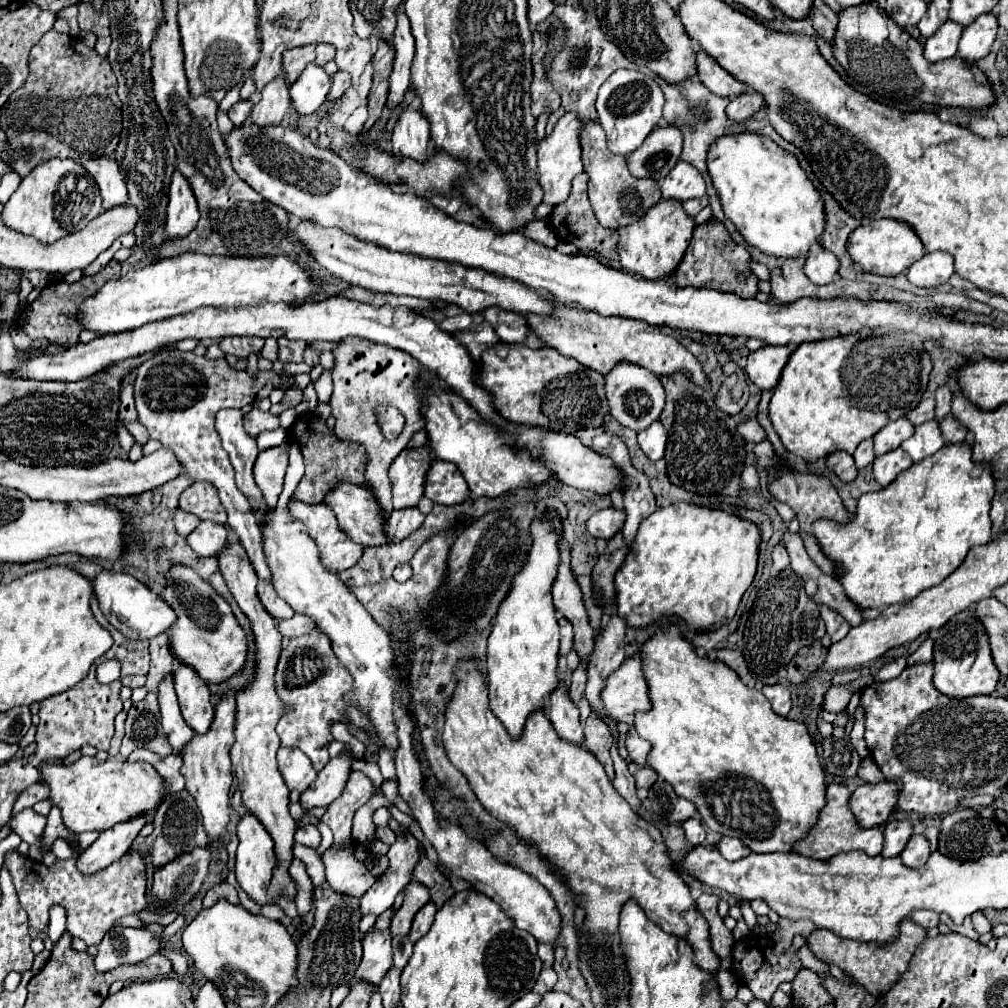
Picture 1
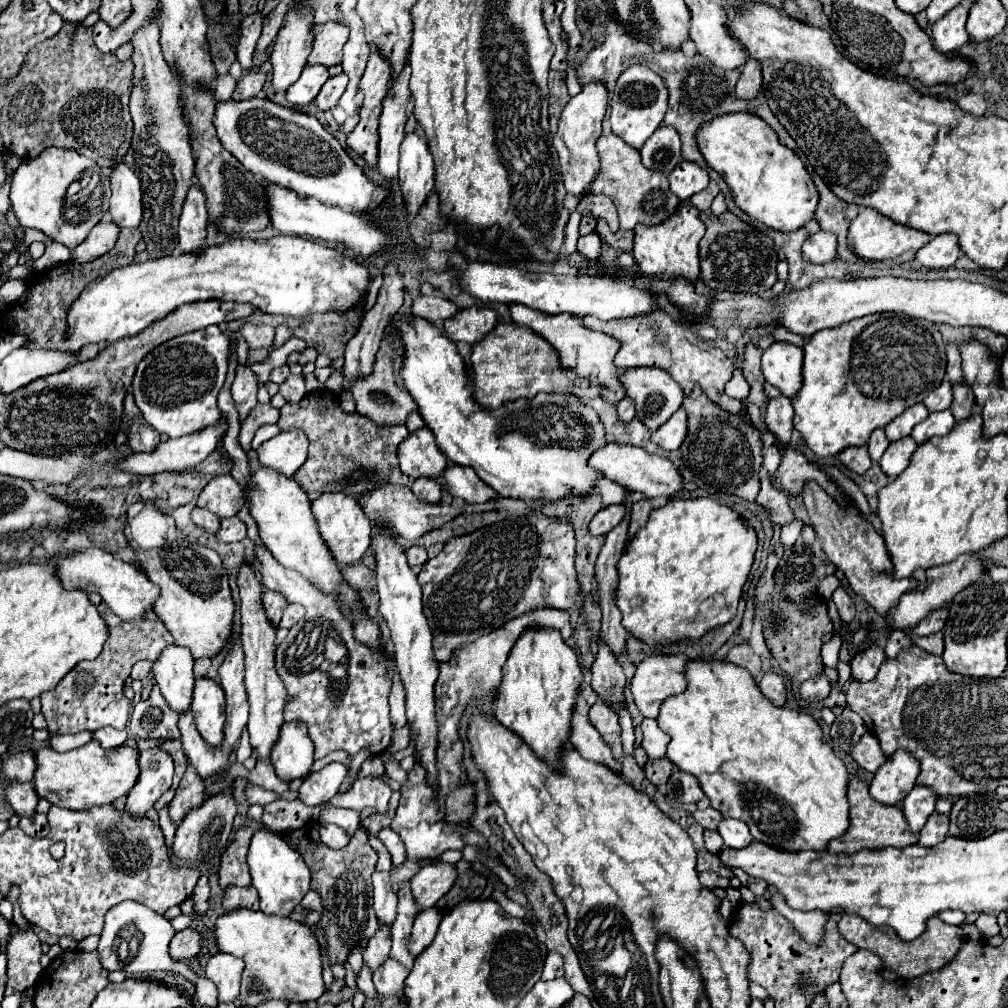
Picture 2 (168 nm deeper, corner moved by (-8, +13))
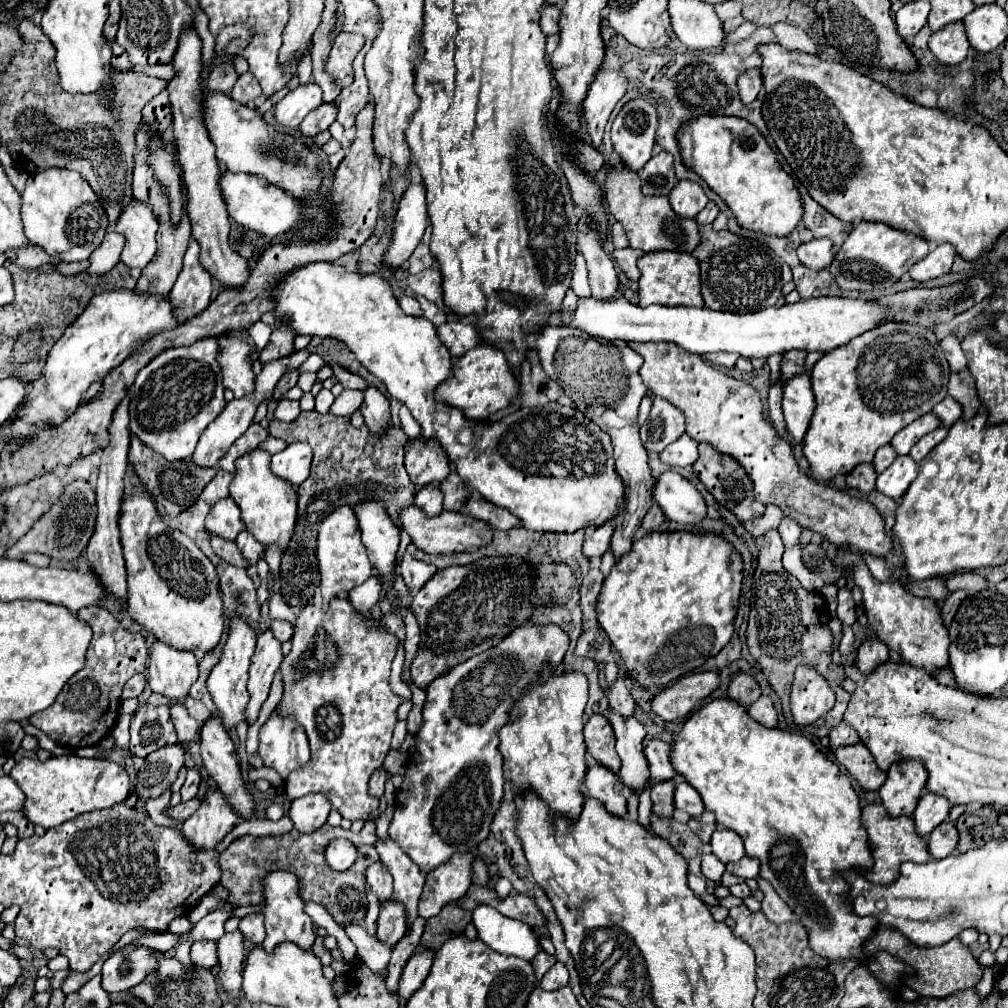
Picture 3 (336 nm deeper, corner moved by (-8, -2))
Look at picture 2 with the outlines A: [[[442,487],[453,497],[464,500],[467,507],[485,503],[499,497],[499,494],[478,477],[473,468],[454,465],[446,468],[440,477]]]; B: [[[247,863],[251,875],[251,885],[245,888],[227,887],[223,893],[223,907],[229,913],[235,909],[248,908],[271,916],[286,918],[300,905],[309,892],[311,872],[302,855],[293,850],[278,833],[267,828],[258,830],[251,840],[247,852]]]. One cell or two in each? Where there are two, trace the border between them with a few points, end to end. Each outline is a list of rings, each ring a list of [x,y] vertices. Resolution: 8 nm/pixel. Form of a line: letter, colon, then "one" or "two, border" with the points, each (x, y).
A: one
B: two, border (250, 885), (257, 892), (259, 910)

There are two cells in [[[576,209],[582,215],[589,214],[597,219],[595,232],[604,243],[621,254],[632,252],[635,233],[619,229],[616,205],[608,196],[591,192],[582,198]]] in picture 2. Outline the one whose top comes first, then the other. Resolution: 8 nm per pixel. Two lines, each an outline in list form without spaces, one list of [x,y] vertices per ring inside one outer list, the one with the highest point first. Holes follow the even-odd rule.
[[[589,193],[582,198],[577,212],[589,214],[593,218],[606,220],[611,232],[619,231],[619,217],[614,202],[606,195]]]
[[[597,219],[595,232],[598,233],[598,236],[600,236],[604,243],[607,243],[611,248],[619,251],[621,254],[632,252],[635,235],[633,230],[619,229],[618,232],[611,232],[606,220]]]

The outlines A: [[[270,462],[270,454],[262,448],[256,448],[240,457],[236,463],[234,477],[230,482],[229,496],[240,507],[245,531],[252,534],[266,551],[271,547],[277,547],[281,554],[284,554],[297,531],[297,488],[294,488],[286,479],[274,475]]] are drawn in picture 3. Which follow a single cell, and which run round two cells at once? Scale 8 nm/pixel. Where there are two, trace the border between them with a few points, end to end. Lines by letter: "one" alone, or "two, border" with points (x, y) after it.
A: one

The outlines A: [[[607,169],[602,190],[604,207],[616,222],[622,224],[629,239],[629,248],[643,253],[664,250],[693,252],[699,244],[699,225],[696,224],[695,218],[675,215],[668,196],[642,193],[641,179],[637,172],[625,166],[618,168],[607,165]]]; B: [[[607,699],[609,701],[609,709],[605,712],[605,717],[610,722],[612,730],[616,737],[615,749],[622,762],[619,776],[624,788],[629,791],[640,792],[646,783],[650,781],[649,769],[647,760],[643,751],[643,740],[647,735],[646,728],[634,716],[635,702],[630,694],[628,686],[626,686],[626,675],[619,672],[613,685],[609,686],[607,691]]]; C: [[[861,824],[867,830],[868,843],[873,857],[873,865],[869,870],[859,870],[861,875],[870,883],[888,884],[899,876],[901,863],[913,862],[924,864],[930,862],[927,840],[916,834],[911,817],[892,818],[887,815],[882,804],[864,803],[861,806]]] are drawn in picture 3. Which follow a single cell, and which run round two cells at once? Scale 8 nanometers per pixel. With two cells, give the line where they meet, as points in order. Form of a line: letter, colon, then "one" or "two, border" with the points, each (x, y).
A: one
B: two, border (609, 707), (611, 706), (623, 716), (632, 716)
C: one

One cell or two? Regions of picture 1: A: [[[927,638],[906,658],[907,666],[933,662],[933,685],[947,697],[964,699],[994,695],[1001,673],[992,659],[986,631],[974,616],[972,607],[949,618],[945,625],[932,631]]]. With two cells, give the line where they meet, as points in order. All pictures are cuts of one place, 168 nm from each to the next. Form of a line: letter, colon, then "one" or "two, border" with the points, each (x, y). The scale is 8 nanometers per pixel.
A: two, border (931, 633), (933, 647), (933, 661)

